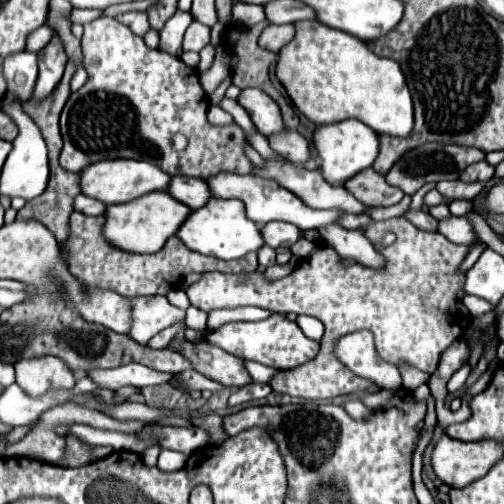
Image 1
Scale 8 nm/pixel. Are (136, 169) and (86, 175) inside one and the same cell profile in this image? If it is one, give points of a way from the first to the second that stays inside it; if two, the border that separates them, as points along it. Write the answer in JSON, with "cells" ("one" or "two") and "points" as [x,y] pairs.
{"cells":"one","points":[[98,178]]}

